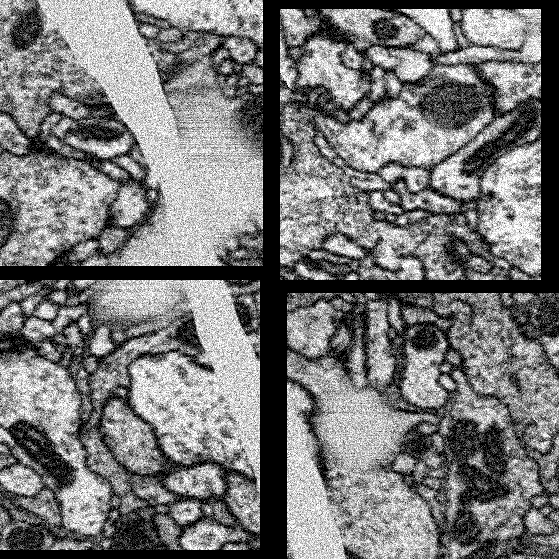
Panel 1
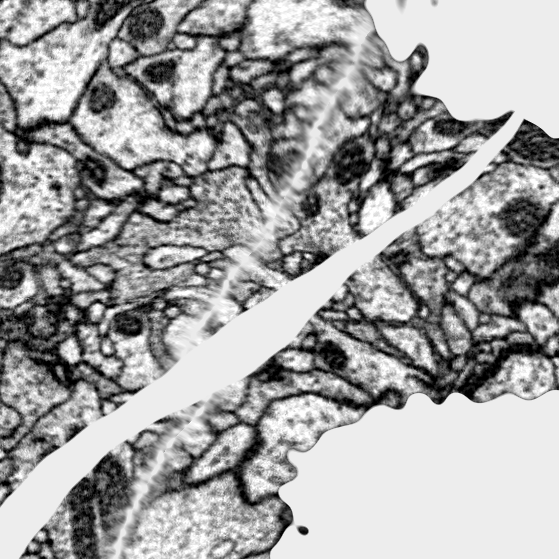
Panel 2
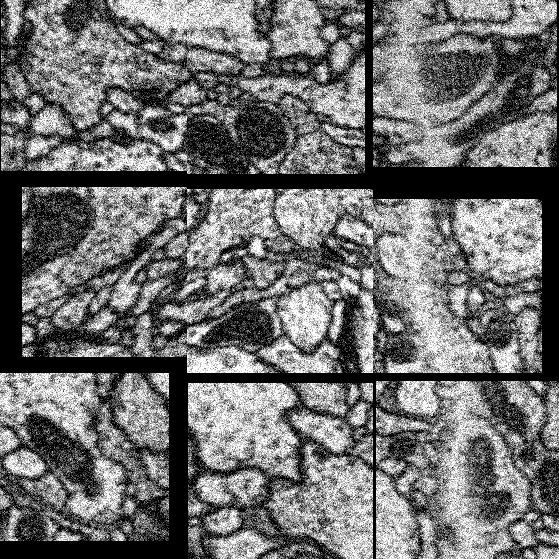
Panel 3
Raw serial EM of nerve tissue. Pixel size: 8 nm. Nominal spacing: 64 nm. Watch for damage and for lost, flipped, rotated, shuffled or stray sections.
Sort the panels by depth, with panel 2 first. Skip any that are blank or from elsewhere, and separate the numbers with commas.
2, 1, 3

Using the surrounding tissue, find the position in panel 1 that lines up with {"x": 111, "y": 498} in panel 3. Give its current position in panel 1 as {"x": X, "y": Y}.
{"x": 100, "y": 513}

